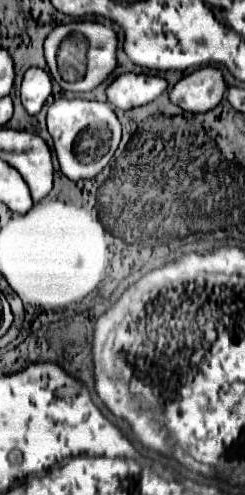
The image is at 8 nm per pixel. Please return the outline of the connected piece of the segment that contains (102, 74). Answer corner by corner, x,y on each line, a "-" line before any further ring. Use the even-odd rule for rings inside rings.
84,20
84,22
78,22
78,24
66,24
62,28
54,28
54,32
50,32
50,36
46,38
46,44
44,44
44,54
46,54
46,62
48,62
48,68
50,68
50,74
52,78
62,86
62,90
70,90
70,92
86,92
86,90
94,90
98,84
102,84
108,74
114,70
116,66
116,30
112,24
108,22
92,22
92,20
-
72,34
82,34
86,38
86,44
88,44
88,52
86,52
86,74
80,82
64,82
58,68
56,68
56,52
62,44
64,38
72,36

